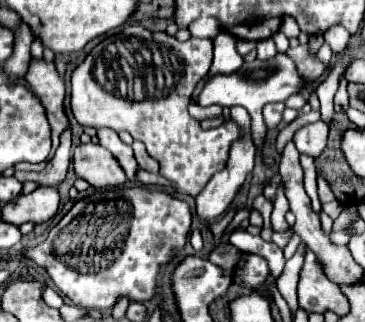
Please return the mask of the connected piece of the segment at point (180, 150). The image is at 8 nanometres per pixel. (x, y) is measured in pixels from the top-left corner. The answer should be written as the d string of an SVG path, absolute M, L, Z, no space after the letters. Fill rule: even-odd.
M148 30L136 31L134 35L140 40L153 39L171 48L171 52L181 60L183 64L183 78L177 84L175 92L157 98L157 100L143 100L133 102L125 100L115 94L107 94L107 90L93 80L93 66L95 56L89 54L71 74L71 110L75 120L81 126L93 126L93 128L111 128L115 132L127 130L135 140L141 140L147 146L147 152L161 164L159 174L167 180L171 180L181 192L189 196L197 196L205 184L211 180L211 176L227 164L229 148L235 140L243 136L239 126L235 122L225 122L219 128L203 130L197 120L193 120L187 112L187 104L191 98L191 92L195 90L195 84L209 72L211 68L211 54L213 54L213 40L205 38L189 38L187 42L179 42L175 36L169 36L165 32L151 33Z

